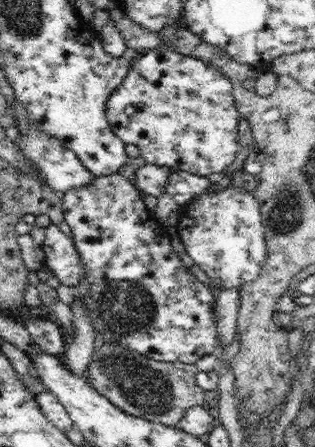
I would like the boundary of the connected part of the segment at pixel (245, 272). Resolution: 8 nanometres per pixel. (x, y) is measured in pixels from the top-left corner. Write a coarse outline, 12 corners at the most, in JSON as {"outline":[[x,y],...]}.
{"outline":[[210,187],[173,217],[190,259],[218,289],[258,277],[260,204]]}

